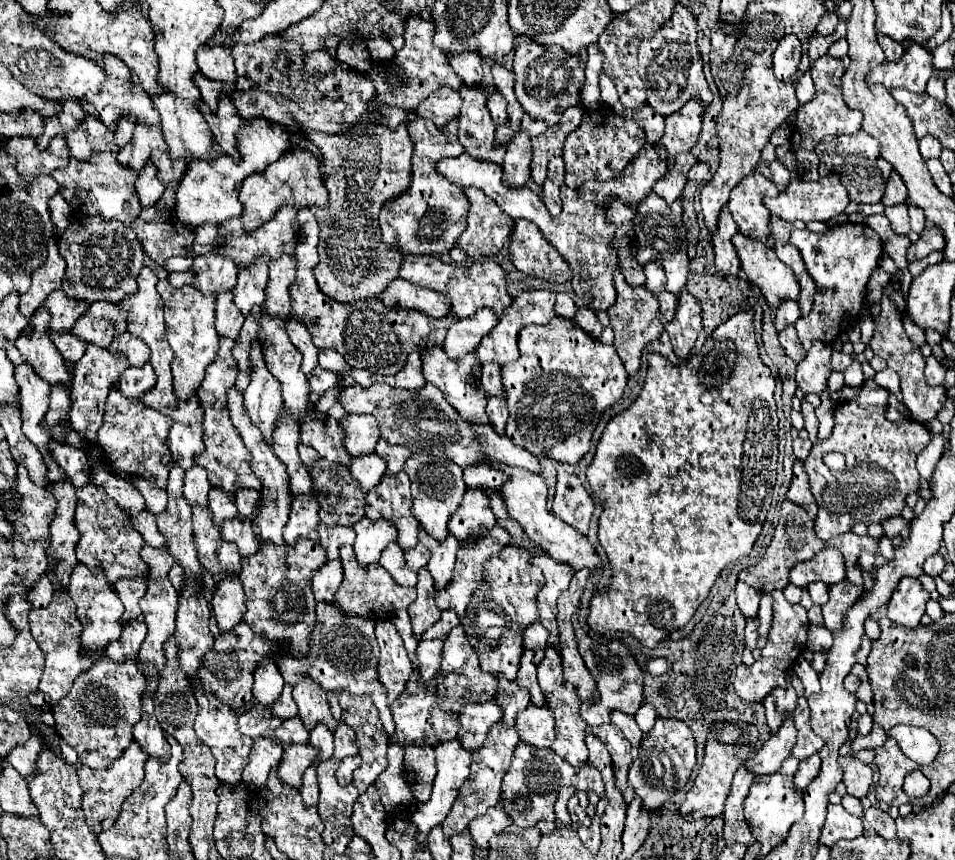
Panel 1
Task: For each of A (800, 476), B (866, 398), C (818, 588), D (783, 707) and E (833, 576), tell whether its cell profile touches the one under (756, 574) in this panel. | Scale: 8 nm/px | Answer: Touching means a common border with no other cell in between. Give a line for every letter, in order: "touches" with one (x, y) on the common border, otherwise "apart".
A: touches (803, 507)
B: touches (817, 535)
C: apart
D: apart
E: touches (804, 561)

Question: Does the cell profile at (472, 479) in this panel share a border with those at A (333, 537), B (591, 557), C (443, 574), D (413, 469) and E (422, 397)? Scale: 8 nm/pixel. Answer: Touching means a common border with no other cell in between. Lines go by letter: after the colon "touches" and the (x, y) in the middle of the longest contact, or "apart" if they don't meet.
A: apart
B: touches (501, 471)
C: apart
D: touches (463, 478)
E: touches (478, 463)

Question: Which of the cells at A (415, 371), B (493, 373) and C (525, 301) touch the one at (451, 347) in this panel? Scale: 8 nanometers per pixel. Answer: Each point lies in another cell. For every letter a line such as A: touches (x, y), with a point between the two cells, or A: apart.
A: apart
B: apart
C: touches (487, 334)

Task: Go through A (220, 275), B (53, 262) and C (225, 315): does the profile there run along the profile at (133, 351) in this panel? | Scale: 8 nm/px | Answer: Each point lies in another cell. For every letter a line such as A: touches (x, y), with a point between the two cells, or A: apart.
A: apart
B: apart
C: apart

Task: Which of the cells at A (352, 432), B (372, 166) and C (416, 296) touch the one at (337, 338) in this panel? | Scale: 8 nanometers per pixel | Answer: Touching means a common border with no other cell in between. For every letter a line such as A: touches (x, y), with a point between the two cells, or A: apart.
A: apart
B: touches (318, 261)
C: touches (402, 307)

